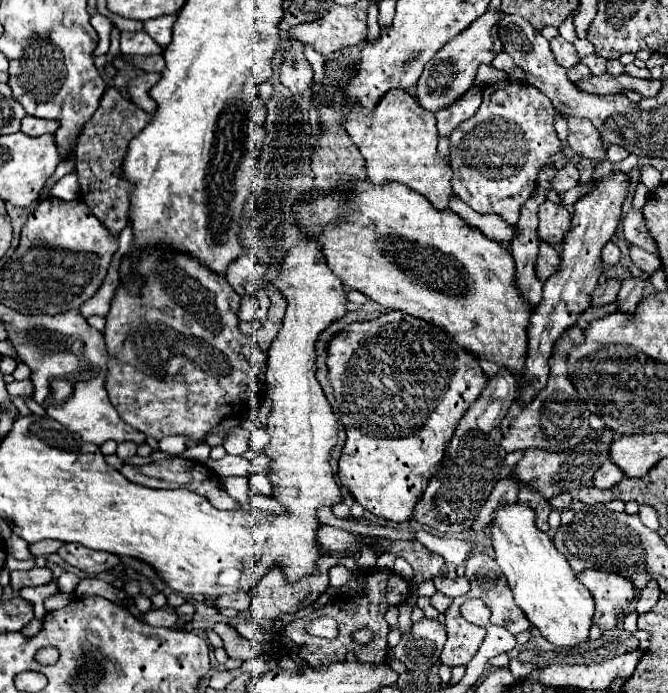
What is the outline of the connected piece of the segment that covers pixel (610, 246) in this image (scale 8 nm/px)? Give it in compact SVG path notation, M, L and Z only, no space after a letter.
M607 242L605 248L603 248L603 252L601 252L601 258L603 258L605 266L615 266L615 264L619 264L621 252L619 252L619 248L613 242Z

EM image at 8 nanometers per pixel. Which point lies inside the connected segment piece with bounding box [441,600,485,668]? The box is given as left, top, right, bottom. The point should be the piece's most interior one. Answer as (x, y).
(463, 638)

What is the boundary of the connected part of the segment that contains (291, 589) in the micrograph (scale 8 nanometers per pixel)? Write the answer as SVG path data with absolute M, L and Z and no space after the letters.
M325 550L321 552L319 556L319 562L317 562L317 570L319 574L309 574L309 576L303 576L299 578L297 582L289 582L283 574L283 570L279 566L273 566L273 570L269 570L263 580L259 582L259 586L255 588L253 592L253 604L251 604L251 616L253 616L253 624L261 626L261 628L267 628L275 618L281 618L283 614L293 614L297 612L299 608L307 606L311 600L317 600L329 586L329 576L327 576L327 570L331 566L337 566L337 564L345 564L347 568L353 568L353 558L351 556L337 556L337 554L327 554Z

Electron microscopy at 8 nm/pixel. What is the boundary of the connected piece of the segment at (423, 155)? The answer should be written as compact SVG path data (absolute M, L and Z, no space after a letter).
M391 88L387 94L381 96L377 106L373 108L371 114L365 114L361 108L353 108L351 114L345 118L345 130L349 132L351 140L359 148L361 156L365 158L365 170L367 178L375 184L381 184L383 180L393 180L409 186L411 190L423 194L435 208L443 210L447 208L447 200L453 194L451 192L451 168L449 160L439 160L437 156L437 128L435 128L435 116L427 114L411 94L407 94L401 88Z

